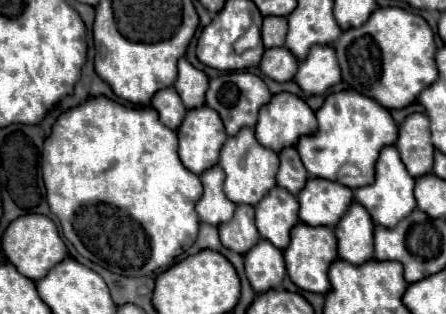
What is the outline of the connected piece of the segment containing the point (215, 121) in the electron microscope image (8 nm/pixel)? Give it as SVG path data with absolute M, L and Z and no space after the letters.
M208 106L196 108L196 112L186 112L184 124L178 128L178 156L190 172L202 174L218 164L220 148L226 138L220 116Z

